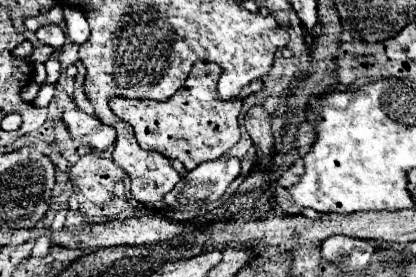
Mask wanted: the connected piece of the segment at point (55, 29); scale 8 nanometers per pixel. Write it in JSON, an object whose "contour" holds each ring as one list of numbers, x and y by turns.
{"contour":[[42,26,42,28,36,30,36,36,38,36,38,40,42,44,52,46,54,50,60,50,64,46,64,42,66,42,66,34,64,34,64,30,60,26]]}

